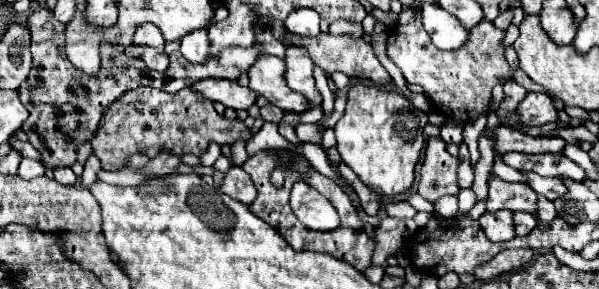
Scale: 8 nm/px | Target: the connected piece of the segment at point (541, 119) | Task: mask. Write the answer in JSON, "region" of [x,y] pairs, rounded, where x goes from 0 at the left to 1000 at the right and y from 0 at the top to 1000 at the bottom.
{"region":[[[880,322],[880,336],[863,370],[863,419],[880,439],[910,433],[930,412],[930,377],[913,322]]]}

